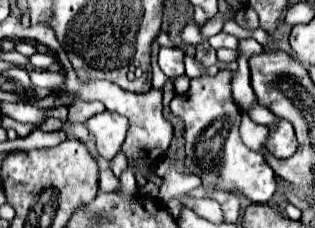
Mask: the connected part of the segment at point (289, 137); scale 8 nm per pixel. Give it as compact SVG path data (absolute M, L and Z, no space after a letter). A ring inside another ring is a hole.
M279 118L275 128L271 130L269 134L269 140L267 140L267 148L269 152L275 156L275 158L285 158L285 154L293 154L297 150L297 140L295 140L295 132L293 132L293 126L291 122ZM285 144L291 144L289 148Z

